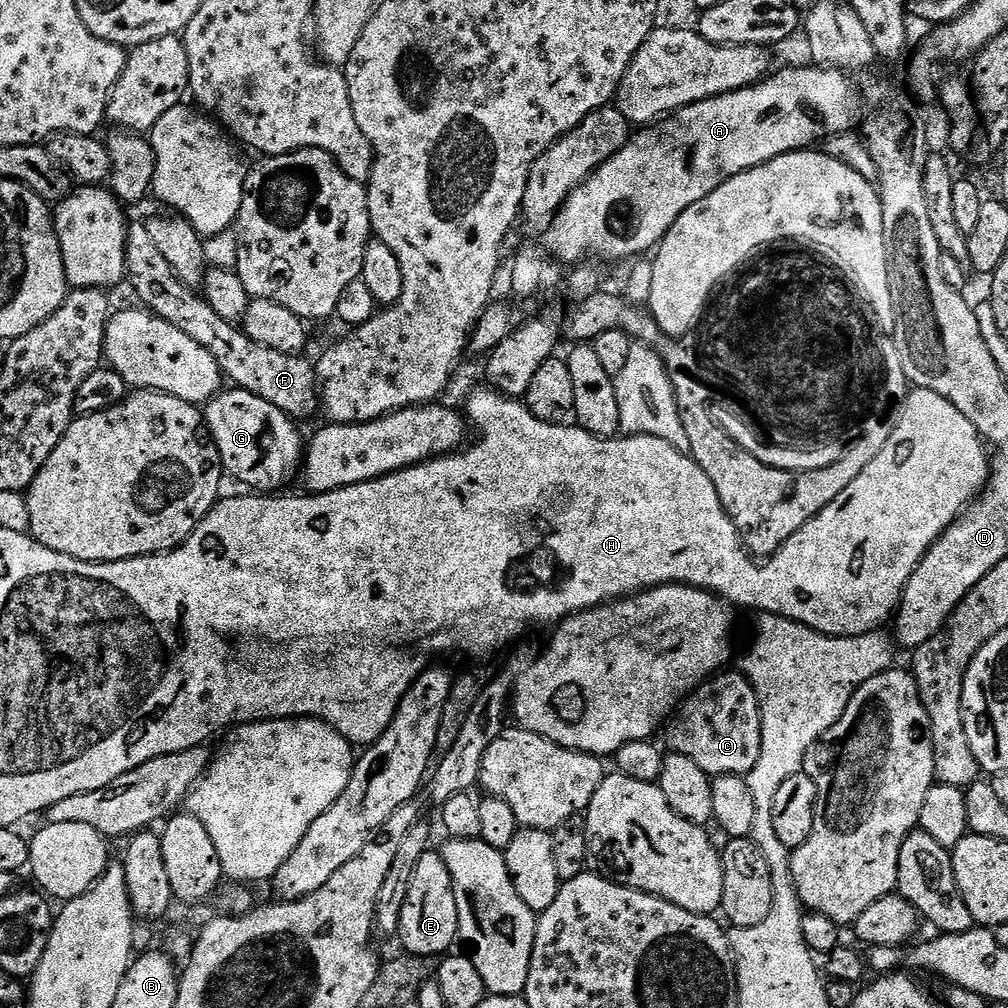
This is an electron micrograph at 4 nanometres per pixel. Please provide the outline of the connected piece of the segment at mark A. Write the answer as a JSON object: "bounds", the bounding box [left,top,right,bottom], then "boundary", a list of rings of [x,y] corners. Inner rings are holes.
{"bounds":[545,67,862,266],"boundary":[[[807,67],[784,68],[749,88],[694,102],[657,120],[655,124],[633,131],[626,146],[622,146],[618,154],[610,157],[587,182],[580,184],[568,196],[545,233],[545,247],[550,252],[552,250],[562,263],[571,266],[583,265],[587,256],[597,256],[600,260],[643,257],[659,245],[670,226],[674,226],[674,222],[678,222],[681,214],[690,210],[694,202],[702,202],[702,198],[714,194],[714,190],[730,178],[785,156],[787,152],[811,149],[815,140],[823,142],[830,136],[853,131],[862,116],[862,96],[858,88],[839,68]],[[624,203],[632,207],[636,217],[632,220],[628,236],[619,236],[612,229],[612,215],[616,207]]]}

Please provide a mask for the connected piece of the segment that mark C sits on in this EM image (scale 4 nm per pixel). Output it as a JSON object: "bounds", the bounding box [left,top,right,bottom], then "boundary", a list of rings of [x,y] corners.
{"bounds":[667,670,762,778],"boundary":[[[724,670],[695,688],[667,721],[668,752],[686,754],[709,778],[747,777],[762,754],[760,703],[752,683],[739,671]]]}

